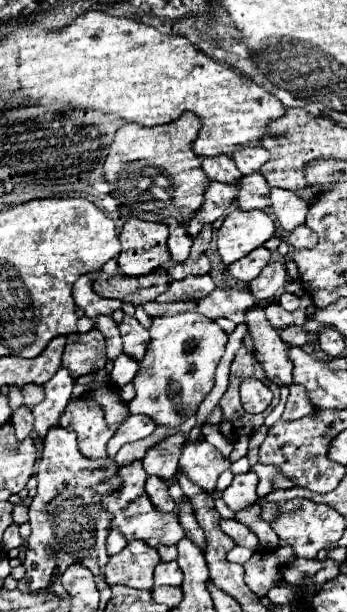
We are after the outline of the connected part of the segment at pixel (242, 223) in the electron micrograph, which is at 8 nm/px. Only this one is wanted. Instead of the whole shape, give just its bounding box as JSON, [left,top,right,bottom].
[218,209,274,265]

